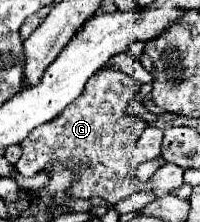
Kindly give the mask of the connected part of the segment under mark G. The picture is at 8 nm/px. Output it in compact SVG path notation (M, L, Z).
M101 69L89 81L81 97L73 101L57 119L39 125L29 133L29 137L21 143L23 155L17 163L17 171L25 177L35 175L45 169L49 161L65 161L65 165L75 165L77 161L91 165L87 171L77 177L73 183L73 197L89 199L103 197L109 205L133 195L135 191L153 191L157 197L169 195L173 189L183 183L183 169L177 165L161 167L147 183L141 183L135 177L135 165L131 161L133 145L145 131L145 121L139 117L129 117L125 113L131 97L141 89L141 83L133 81L127 73L115 69Z

